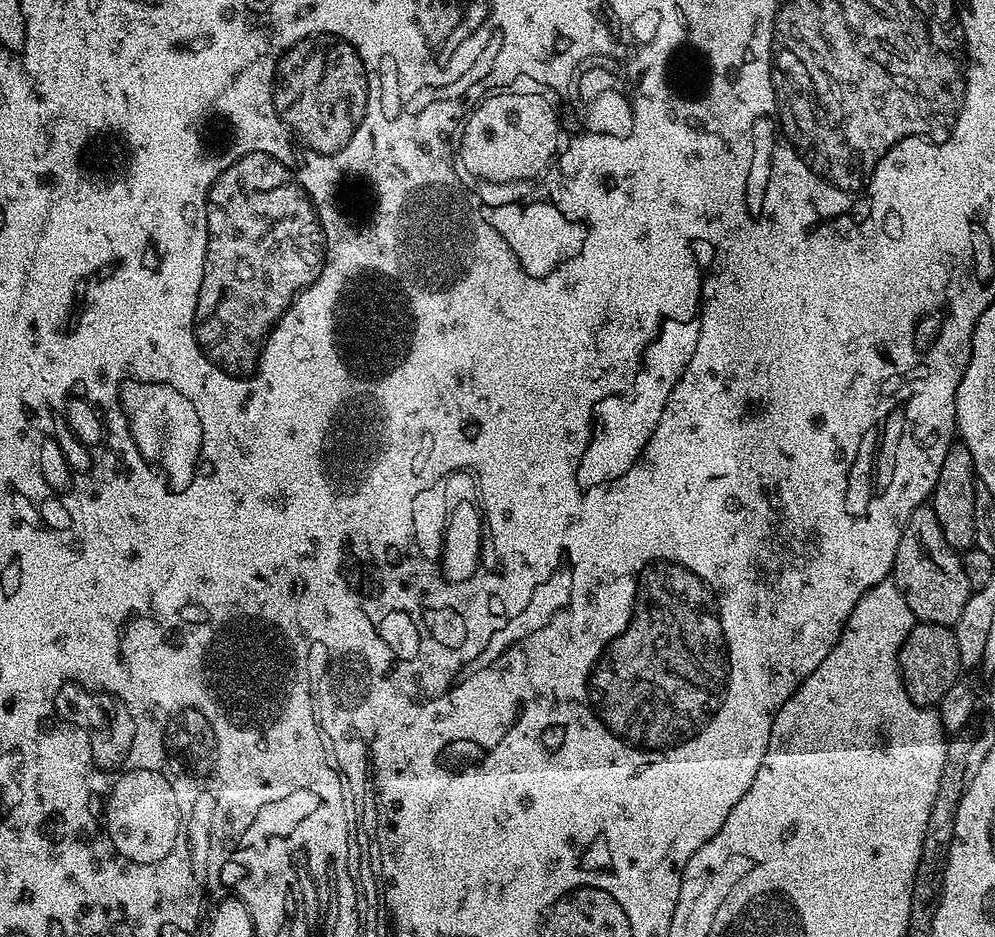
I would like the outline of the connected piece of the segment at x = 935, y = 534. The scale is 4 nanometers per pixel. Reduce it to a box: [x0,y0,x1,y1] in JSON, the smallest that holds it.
[891,506,973,626]

